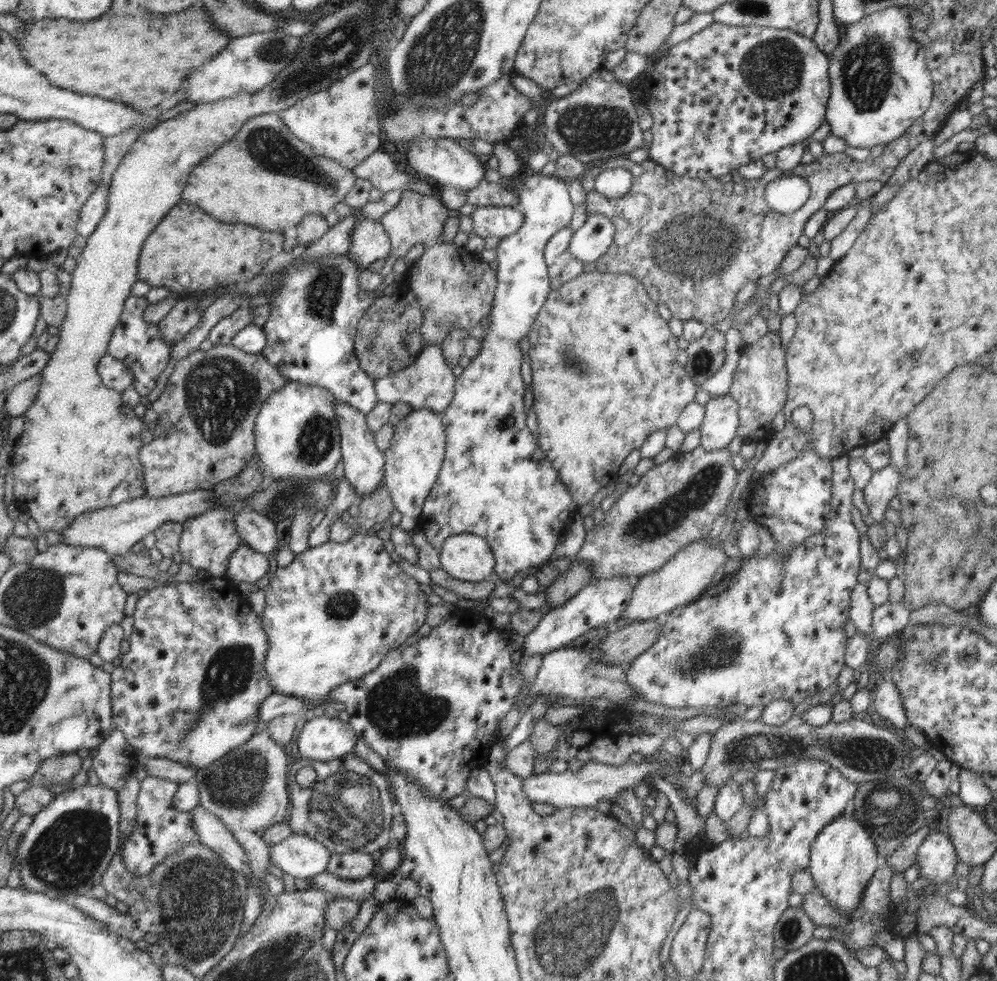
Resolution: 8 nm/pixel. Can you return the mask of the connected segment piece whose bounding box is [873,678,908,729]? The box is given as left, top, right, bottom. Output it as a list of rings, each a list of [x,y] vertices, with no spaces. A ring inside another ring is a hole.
[[[886,678],[878,684],[873,700],[876,708],[875,716],[890,720],[898,729],[908,725],[898,688],[891,680]]]

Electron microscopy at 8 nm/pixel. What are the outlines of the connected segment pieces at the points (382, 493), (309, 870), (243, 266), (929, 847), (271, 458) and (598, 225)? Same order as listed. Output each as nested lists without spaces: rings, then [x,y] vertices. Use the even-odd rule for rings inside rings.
[[[382,483],[373,493],[361,496],[359,514],[355,518],[356,526],[376,530],[384,520],[390,520],[390,513],[394,509],[387,486]]]
[[[292,832],[289,838],[269,848],[269,859],[272,864],[282,869],[282,872],[294,878],[310,878],[326,871],[332,852],[318,841]]]
[[[180,200],[143,242],[137,277],[152,287],[164,286],[177,297],[190,297],[210,288],[249,283],[283,248],[283,230],[266,232],[244,224],[226,223]]]
[[[931,830],[918,847],[915,866],[924,878],[946,884],[955,873],[957,861],[956,851],[947,833]]]
[[[290,380],[278,392],[274,392],[270,398],[266,399],[257,414],[254,425],[255,455],[266,480],[290,479],[304,482],[332,474],[334,467],[341,459],[341,438],[335,413],[336,401],[334,395],[321,386]]]
[[[590,214],[586,222],[573,232],[569,251],[583,263],[595,263],[608,252],[614,235],[615,226],[606,216]]]

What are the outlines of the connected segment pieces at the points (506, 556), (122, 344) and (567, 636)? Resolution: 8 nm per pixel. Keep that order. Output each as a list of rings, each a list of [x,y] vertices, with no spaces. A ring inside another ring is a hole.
[[[525,167],[520,181],[514,185],[519,194],[517,207],[524,214],[522,228],[514,234],[500,239],[497,249],[497,287],[492,303],[490,327],[478,332],[481,349],[461,376],[455,380],[455,395],[448,408],[439,415],[445,425],[446,448],[441,469],[423,504],[417,528],[425,536],[430,546],[439,550],[441,544],[455,534],[470,533],[487,540],[495,559],[495,571],[500,582],[510,582],[519,572],[540,568],[548,562],[556,550],[558,539],[566,536],[566,522],[574,518],[580,506],[574,502],[569,490],[564,486],[558,471],[546,458],[537,443],[537,436],[526,426],[524,408],[525,385],[520,375],[522,350],[518,343],[528,331],[546,298],[552,290],[548,265],[543,254],[549,238],[558,230],[569,227],[574,214],[574,205],[568,195],[569,181],[556,176],[542,175]],[[506,418],[514,418],[512,427],[506,426]]]
[[[129,296],[127,298],[107,348],[108,355],[122,361],[130,370],[133,370],[133,387],[140,396],[149,394],[156,386],[156,380],[168,366],[171,360],[170,354],[172,354],[172,345],[168,344],[159,333],[158,323],[144,321],[144,310],[149,304],[144,297]]]
[[[608,578],[606,582],[591,581],[574,598],[566,601],[564,606],[558,606],[543,613],[543,618],[538,625],[525,637],[524,653],[544,656],[546,653],[566,646],[592,628],[613,625],[630,603],[635,582],[636,579],[632,578]]]

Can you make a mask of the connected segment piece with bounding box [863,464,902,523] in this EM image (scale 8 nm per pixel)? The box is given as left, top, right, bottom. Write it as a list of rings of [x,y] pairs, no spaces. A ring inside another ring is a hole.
[[[887,465],[881,470],[874,471],[868,484],[863,489],[864,502],[870,510],[870,518],[875,523],[885,520],[884,512],[889,507],[888,503],[895,496],[900,477],[900,469],[895,465]]]

